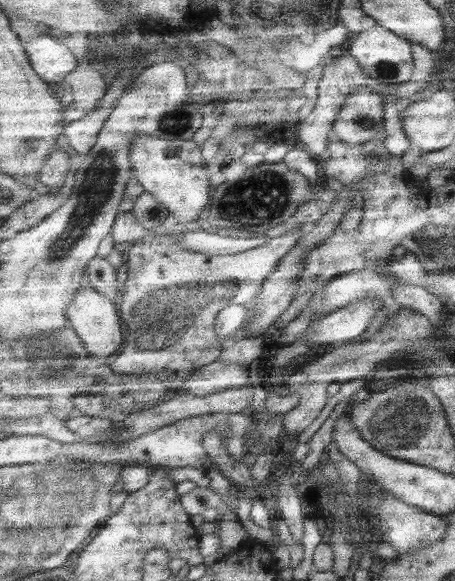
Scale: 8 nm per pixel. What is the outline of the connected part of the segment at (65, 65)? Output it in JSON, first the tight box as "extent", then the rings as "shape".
{"extent":[25,35,79,85],"shape":[[[39,35],[31,39],[25,49],[31,57],[35,71],[51,85],[65,81],[79,65],[71,49],[53,39],[51,35]]]}

